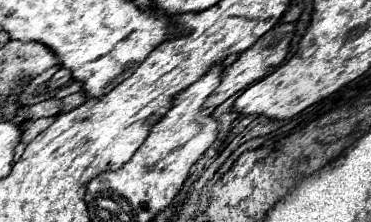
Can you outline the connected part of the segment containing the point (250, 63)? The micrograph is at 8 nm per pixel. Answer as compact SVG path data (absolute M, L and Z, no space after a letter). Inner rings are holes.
M276 24L274 28L270 28L254 46L250 46L246 52L242 52L236 62L232 62L230 66L226 66L222 70L222 82L220 82L220 86L206 98L206 102L202 104L202 108L216 108L216 106L220 106L232 94L248 88L252 82L256 82L256 80L264 78L266 74L270 74L272 70L276 70L286 60L292 34L294 34L294 24Z

